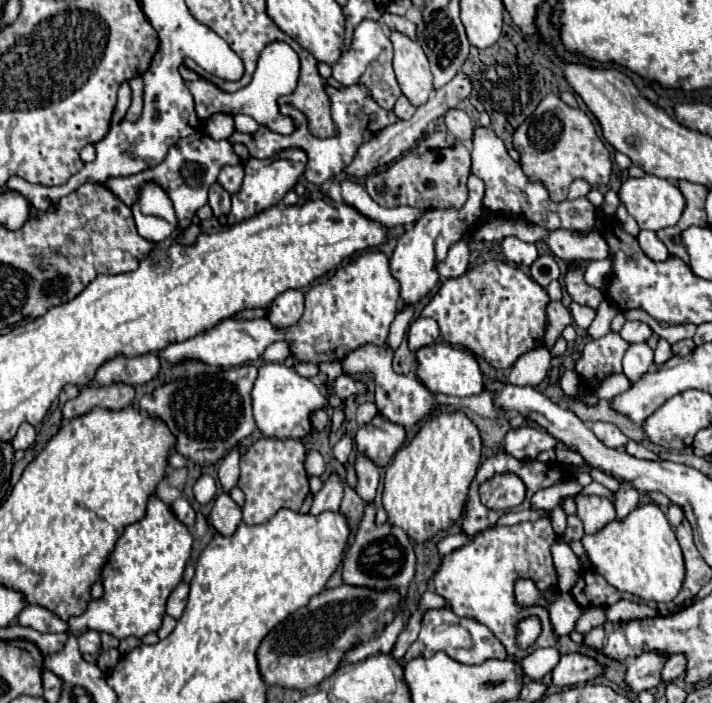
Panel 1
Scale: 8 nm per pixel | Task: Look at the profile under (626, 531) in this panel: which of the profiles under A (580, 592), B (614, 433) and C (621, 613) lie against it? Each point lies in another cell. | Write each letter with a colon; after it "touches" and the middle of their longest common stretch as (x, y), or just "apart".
A: touches (608, 581)
B: apart
C: touches (648, 602)

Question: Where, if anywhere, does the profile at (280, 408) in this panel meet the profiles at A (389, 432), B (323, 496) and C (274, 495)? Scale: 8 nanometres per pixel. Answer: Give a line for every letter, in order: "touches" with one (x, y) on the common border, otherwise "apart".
A: apart
B: apart
C: touches (278, 438)

